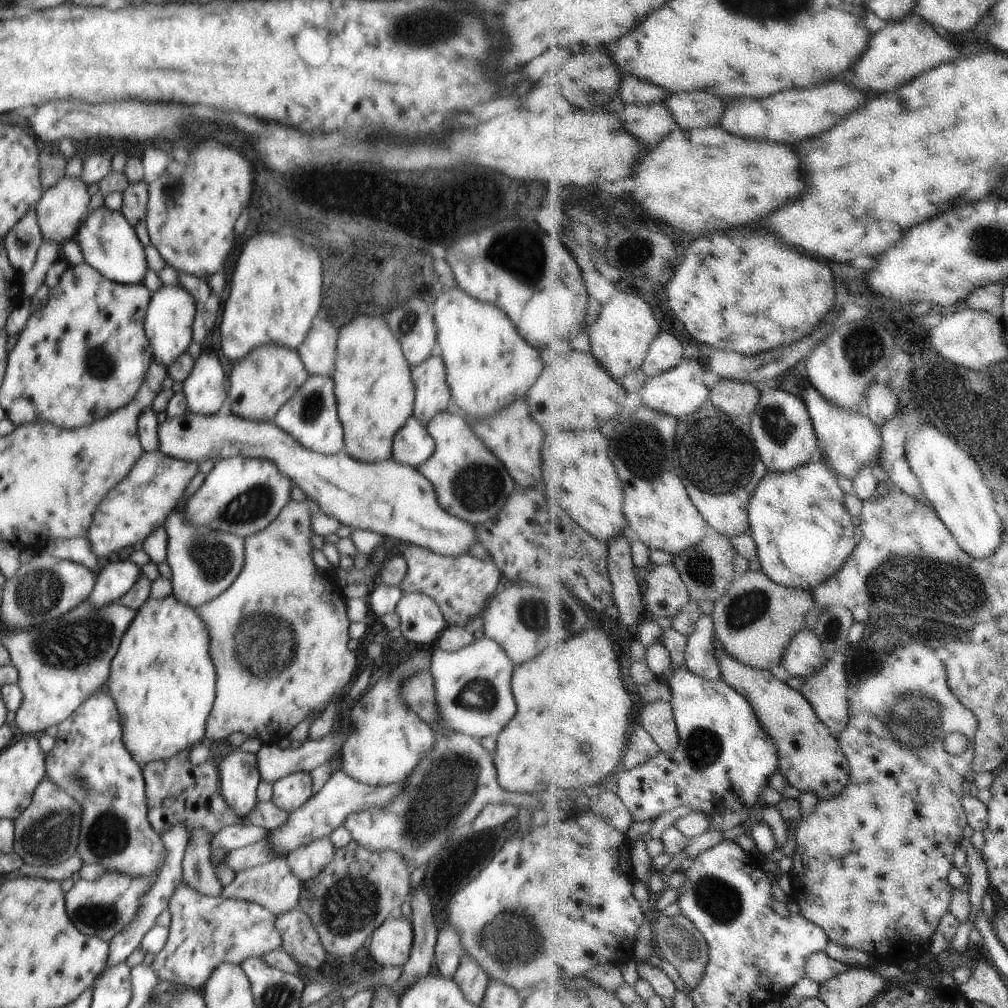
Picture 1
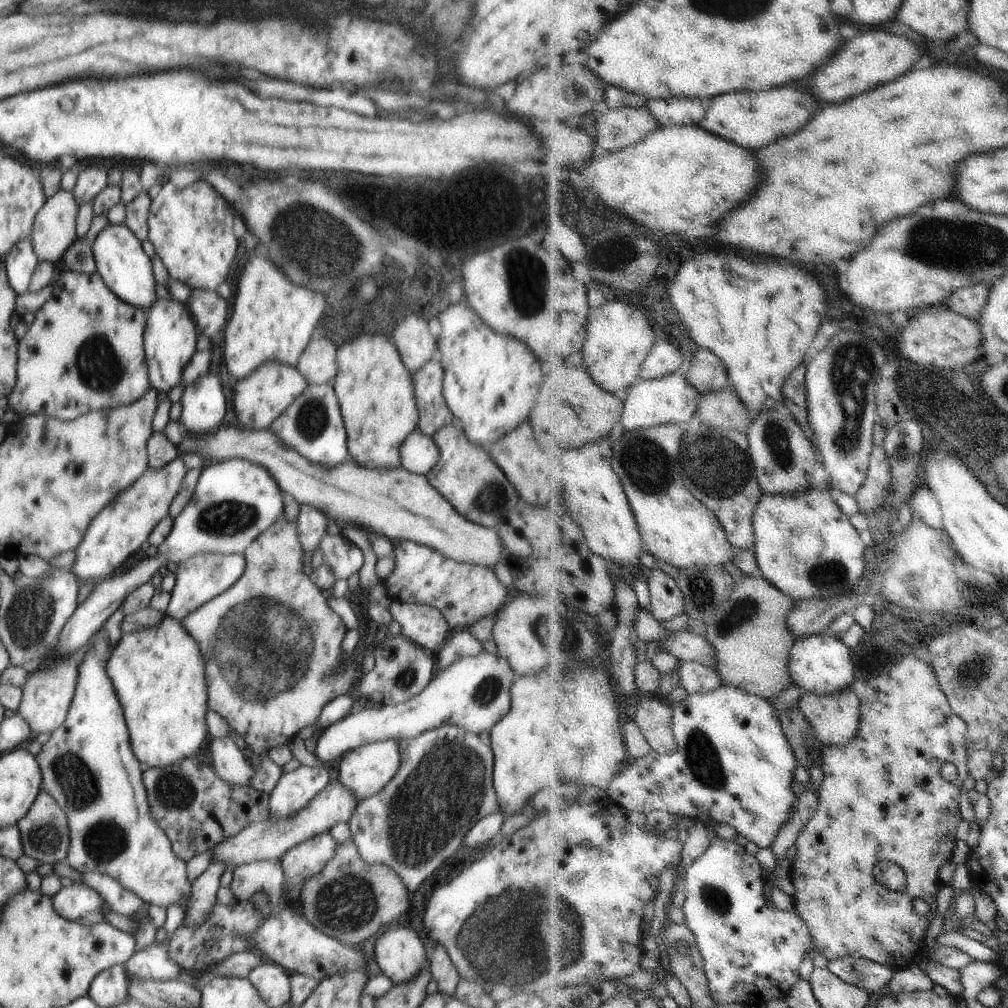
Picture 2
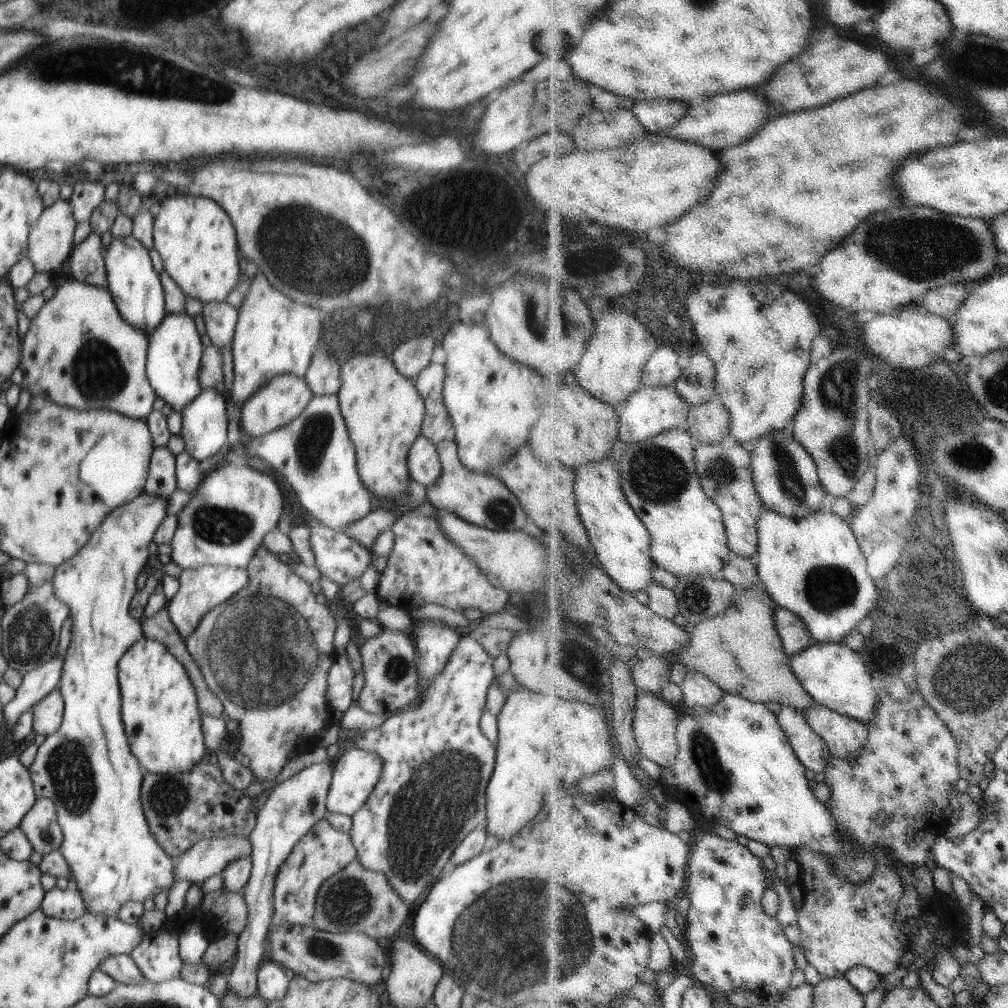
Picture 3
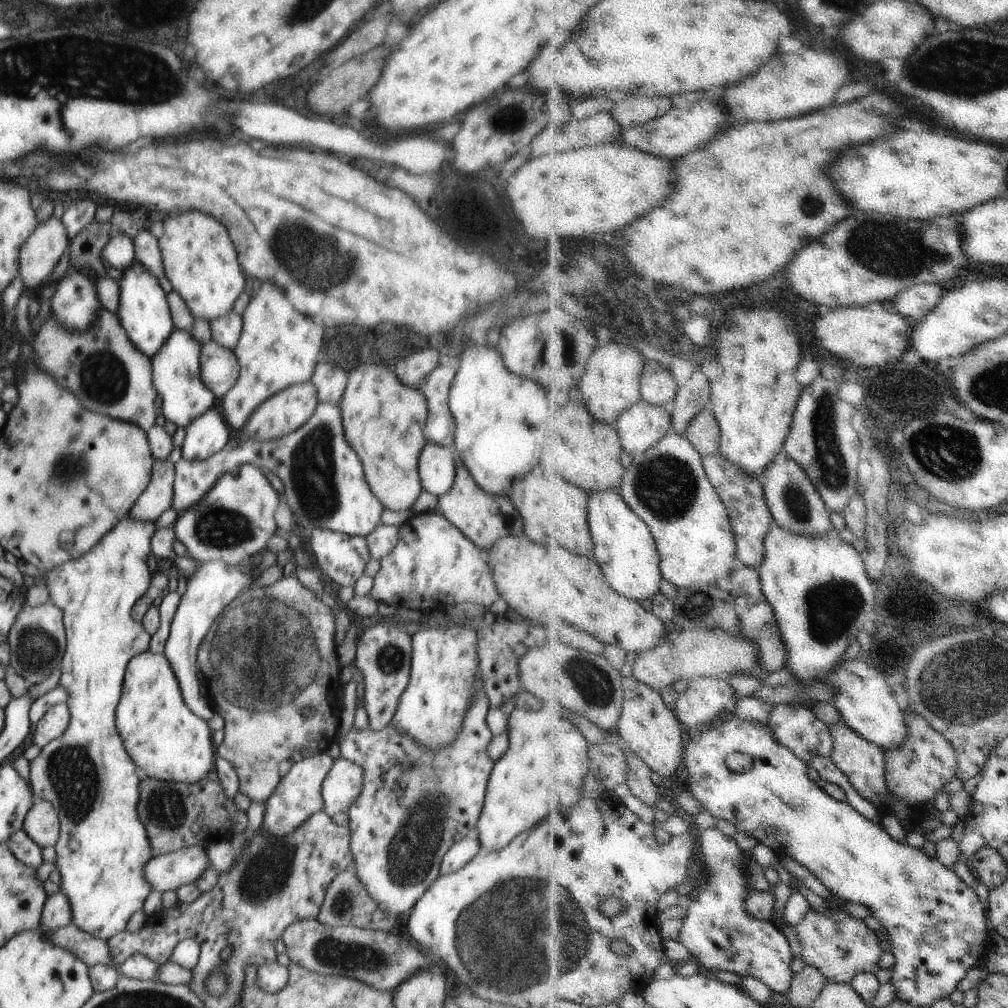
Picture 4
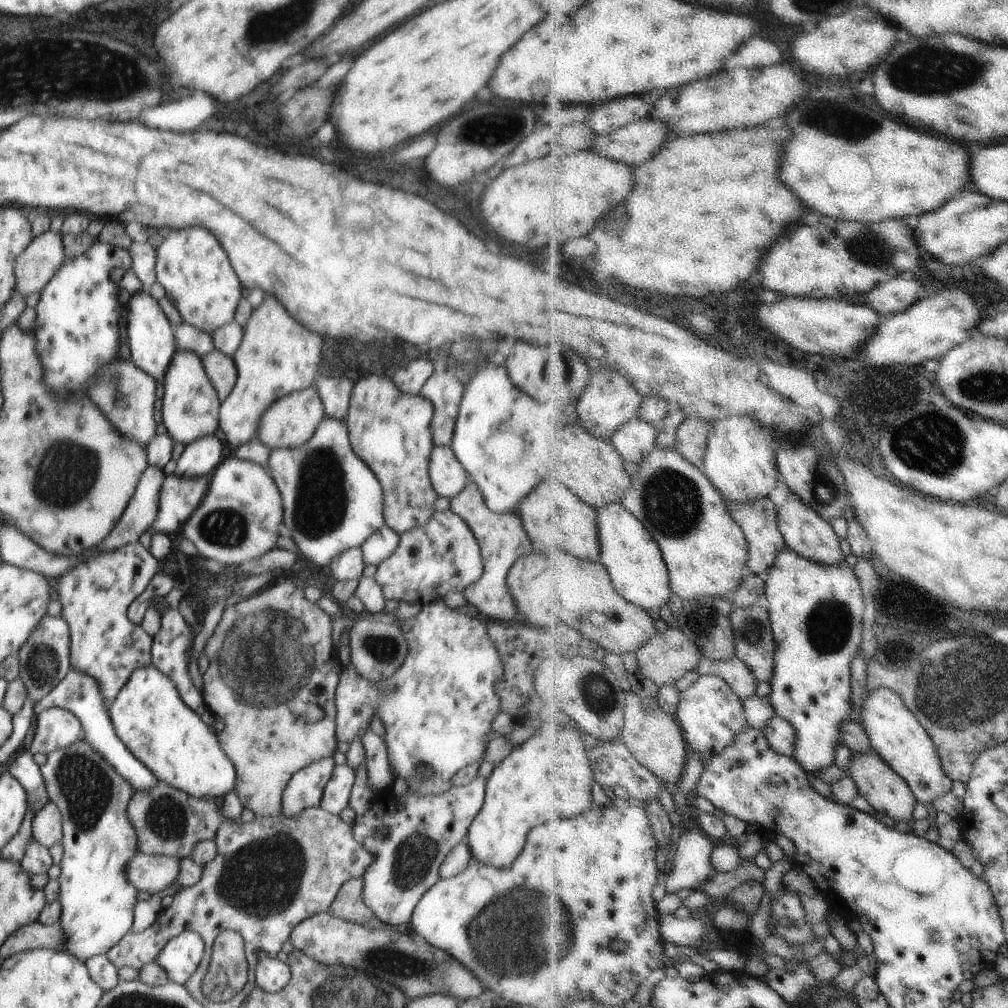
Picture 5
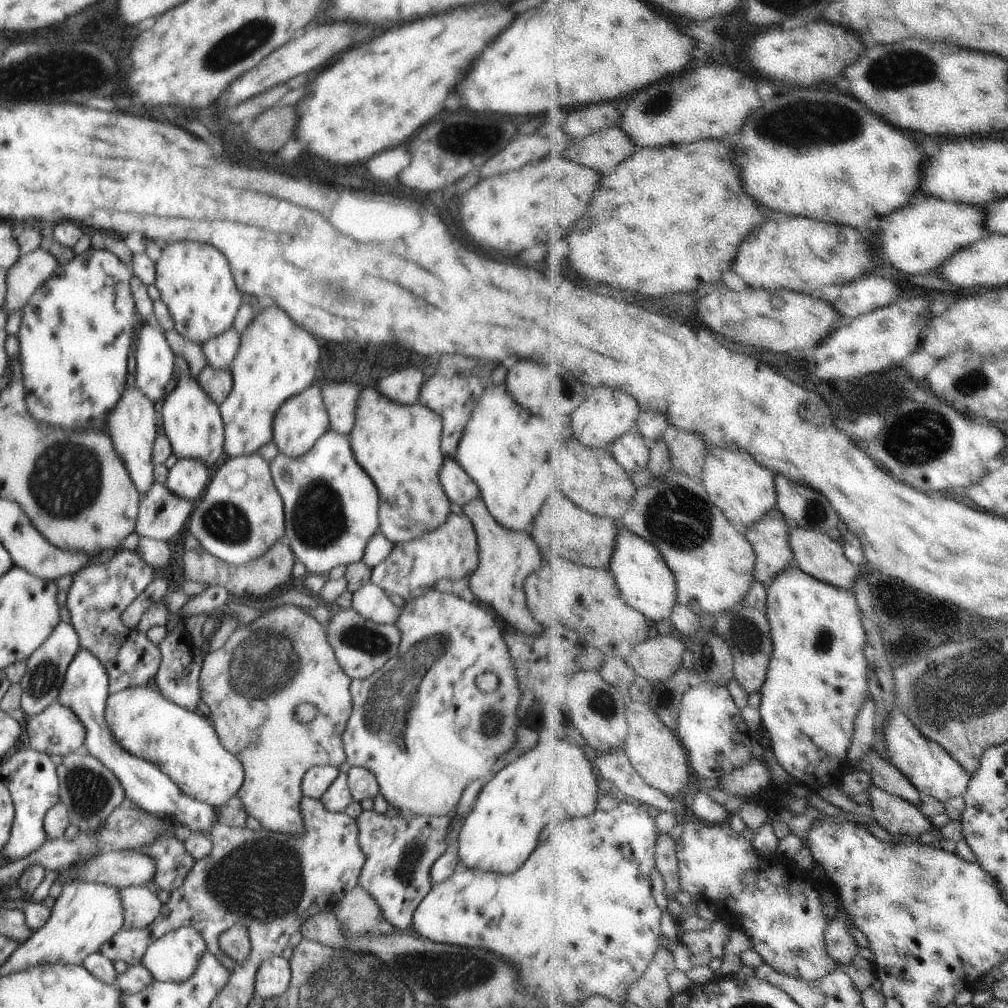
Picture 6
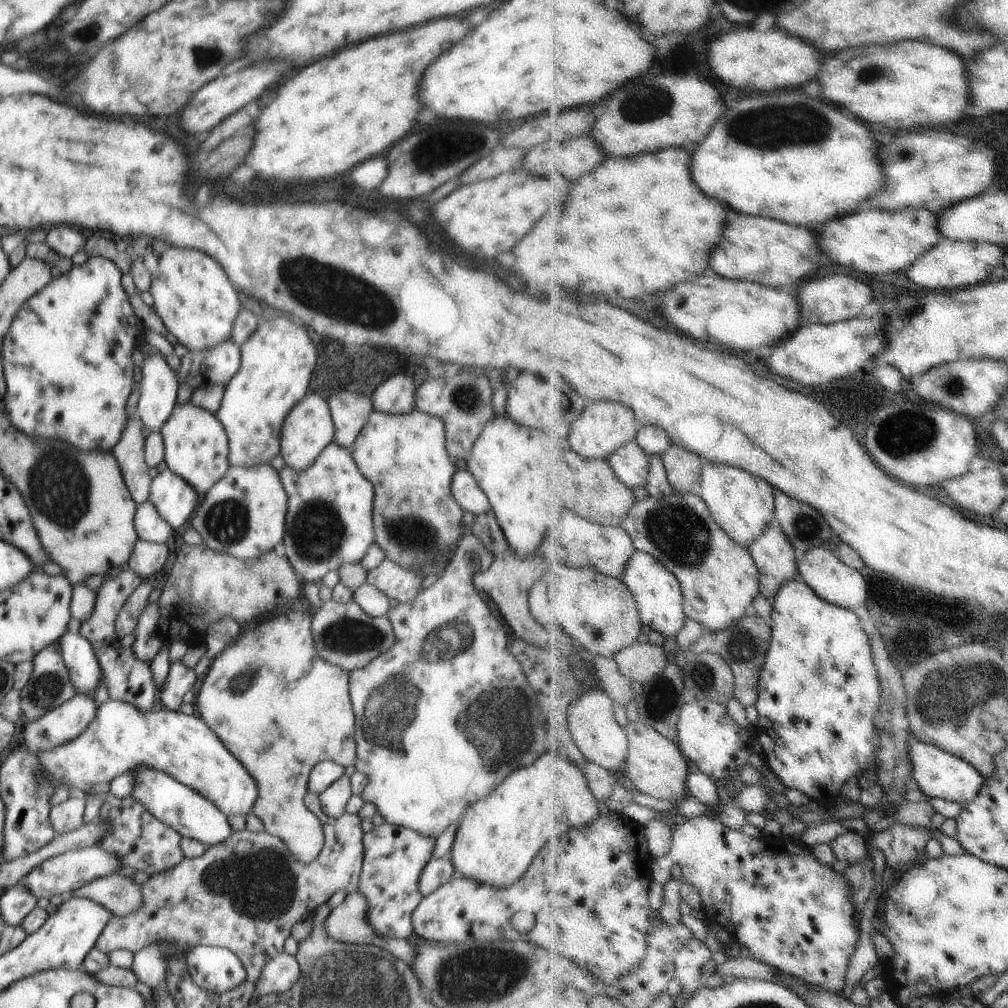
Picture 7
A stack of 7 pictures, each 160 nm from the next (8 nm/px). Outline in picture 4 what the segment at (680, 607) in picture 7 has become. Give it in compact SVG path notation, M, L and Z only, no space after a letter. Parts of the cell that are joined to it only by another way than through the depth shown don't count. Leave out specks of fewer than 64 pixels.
M610 489L590 496L591 531L597 546L597 561L620 594L639 601L652 600L662 591L663 558L651 526L626 502L620 490Z

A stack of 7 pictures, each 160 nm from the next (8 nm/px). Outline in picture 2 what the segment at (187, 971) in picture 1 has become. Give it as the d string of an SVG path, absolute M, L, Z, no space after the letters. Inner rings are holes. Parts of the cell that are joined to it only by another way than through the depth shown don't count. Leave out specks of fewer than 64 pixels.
M101 629L83 651L82 664L78 666L76 689L66 719L56 728L50 740L35 756L42 774L41 790L50 794L56 804L66 812L70 845L66 862L82 875L92 872L108 874L120 885L149 905L168 908L170 904L182 904L186 909L192 881L188 880L187 862L174 854L170 840L152 817L146 788L143 782L144 767L132 754L129 731L116 690L106 674L106 666L112 656L114 644L109 642L108 632ZM236 901L232 906L222 906L216 903L208 920L203 922L200 928L190 928L182 923L176 928L176 932L168 936L170 938L168 956L172 956L172 960L176 960L182 968L191 970L194 976L198 977L198 974L208 966L223 962L236 952L257 950L252 942L248 942L248 934L256 932L263 922L248 901Z

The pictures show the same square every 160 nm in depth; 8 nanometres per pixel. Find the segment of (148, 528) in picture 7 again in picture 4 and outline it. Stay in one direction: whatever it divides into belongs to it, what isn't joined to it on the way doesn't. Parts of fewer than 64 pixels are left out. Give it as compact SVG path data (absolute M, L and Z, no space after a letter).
M319 401L312 416L293 433L269 441L251 440L250 446L238 444L232 448L224 447L219 453L213 454L203 461L189 461L182 457L175 463L172 507L177 510L178 514L193 507L212 488L212 485L222 474L235 470L237 465L250 463L259 468L271 467L272 472L283 482L284 496L294 514L295 528L298 532L303 527L308 529L309 533L313 528L320 527L348 536L367 537L381 524L384 506L371 491L366 478L362 480L362 464L346 440L339 405Z

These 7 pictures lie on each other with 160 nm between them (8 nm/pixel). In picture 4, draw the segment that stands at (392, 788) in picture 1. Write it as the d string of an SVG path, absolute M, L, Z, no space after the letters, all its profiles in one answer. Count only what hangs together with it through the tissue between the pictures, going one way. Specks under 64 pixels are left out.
M201 846L184 847L167 855L153 856L145 866L145 875L151 884L151 890L163 892L175 890L184 884L192 884L201 878L205 870L210 867L207 850Z

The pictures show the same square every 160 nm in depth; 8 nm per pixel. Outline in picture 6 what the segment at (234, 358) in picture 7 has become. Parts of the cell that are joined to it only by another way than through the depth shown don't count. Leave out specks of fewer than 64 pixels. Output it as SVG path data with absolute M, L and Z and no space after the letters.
M232 326L222 334L209 338L202 344L207 364L216 368L230 369L241 343L241 334Z

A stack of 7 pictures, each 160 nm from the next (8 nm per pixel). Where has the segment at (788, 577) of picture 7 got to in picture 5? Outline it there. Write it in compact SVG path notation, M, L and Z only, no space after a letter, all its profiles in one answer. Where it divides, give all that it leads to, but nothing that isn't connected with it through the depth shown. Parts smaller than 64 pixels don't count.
M763 498L758 504L734 504L730 502L728 508L735 516L736 522L743 527L747 532L748 541L751 543L751 561L748 562L749 572L759 574L761 577L766 577L771 569L774 568L780 556L784 554L784 550L788 550L788 542L784 537L780 527L780 512L779 508L772 502L772 498Z

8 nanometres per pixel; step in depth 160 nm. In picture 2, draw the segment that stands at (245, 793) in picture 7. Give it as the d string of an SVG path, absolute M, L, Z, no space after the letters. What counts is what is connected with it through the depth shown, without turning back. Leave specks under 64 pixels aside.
M163 615L156 628L124 633L106 666L106 674L120 694L132 750L144 769L179 766L186 758L198 758L209 736L204 675L208 665L186 628Z

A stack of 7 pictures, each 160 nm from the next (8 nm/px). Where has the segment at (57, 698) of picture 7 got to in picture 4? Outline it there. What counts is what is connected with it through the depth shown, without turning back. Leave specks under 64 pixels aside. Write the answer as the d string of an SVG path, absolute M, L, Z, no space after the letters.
M51 600L40 606L24 605L6 641L11 652L9 668L24 677L29 685L40 684L60 664L67 645L63 610Z

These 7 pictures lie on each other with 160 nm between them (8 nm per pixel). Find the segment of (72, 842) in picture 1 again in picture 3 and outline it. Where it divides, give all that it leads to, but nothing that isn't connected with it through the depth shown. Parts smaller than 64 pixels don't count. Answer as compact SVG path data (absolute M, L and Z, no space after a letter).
M37 797L19 827L31 842L33 852L43 856L58 850L62 844L63 832L57 821L54 801L49 797Z

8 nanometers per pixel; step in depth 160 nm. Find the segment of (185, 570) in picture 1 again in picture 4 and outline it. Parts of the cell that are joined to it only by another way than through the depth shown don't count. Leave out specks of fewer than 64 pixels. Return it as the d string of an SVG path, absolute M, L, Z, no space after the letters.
M210 561L202 563L198 570L187 578L186 592L181 596L174 618L170 625L168 640L163 655L166 656L176 678L179 680L181 693L186 706L198 718L210 720L214 714L208 695L201 692L201 683L198 681L197 652L200 643L215 618L220 616L240 593L253 586L257 577L252 575L246 567L234 566L224 561Z

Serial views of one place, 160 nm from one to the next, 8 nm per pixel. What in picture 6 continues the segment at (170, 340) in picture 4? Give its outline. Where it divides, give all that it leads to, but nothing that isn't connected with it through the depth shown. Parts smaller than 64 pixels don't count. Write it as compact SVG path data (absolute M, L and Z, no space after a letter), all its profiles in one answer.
M174 354L173 378L177 384L164 398L161 415L165 435L170 441L173 454L177 458L200 459L208 466L220 460L225 445L225 426L217 405L200 383L191 375L189 364L178 354Z

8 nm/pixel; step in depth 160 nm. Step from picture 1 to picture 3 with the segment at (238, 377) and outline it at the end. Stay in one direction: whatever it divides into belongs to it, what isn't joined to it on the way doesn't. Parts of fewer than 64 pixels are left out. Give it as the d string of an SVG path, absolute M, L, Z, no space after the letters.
M282 373L270 379L240 406L240 428L243 435L248 434L252 438L259 438L287 425L299 416L313 395L304 378L294 376L292 373Z

